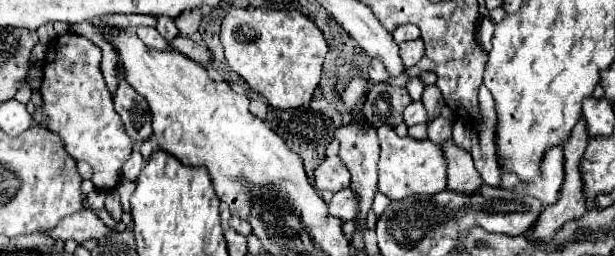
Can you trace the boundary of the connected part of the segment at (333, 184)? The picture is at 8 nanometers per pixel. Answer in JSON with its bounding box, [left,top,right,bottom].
[314,155,350,191]

